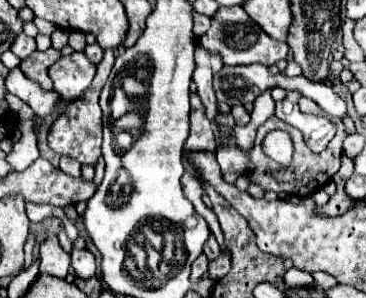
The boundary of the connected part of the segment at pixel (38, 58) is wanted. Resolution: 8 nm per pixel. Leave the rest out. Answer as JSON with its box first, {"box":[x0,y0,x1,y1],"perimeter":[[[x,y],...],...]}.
{"box":[20,47,62,91],"perimeter":[[[48,47],[46,51],[34,51],[28,59],[24,59],[20,63],[20,69],[26,73],[26,77],[30,77],[32,81],[38,81],[38,85],[42,85],[42,89],[52,91],[52,81],[48,77],[48,67],[58,61],[62,53],[54,47]]]}

